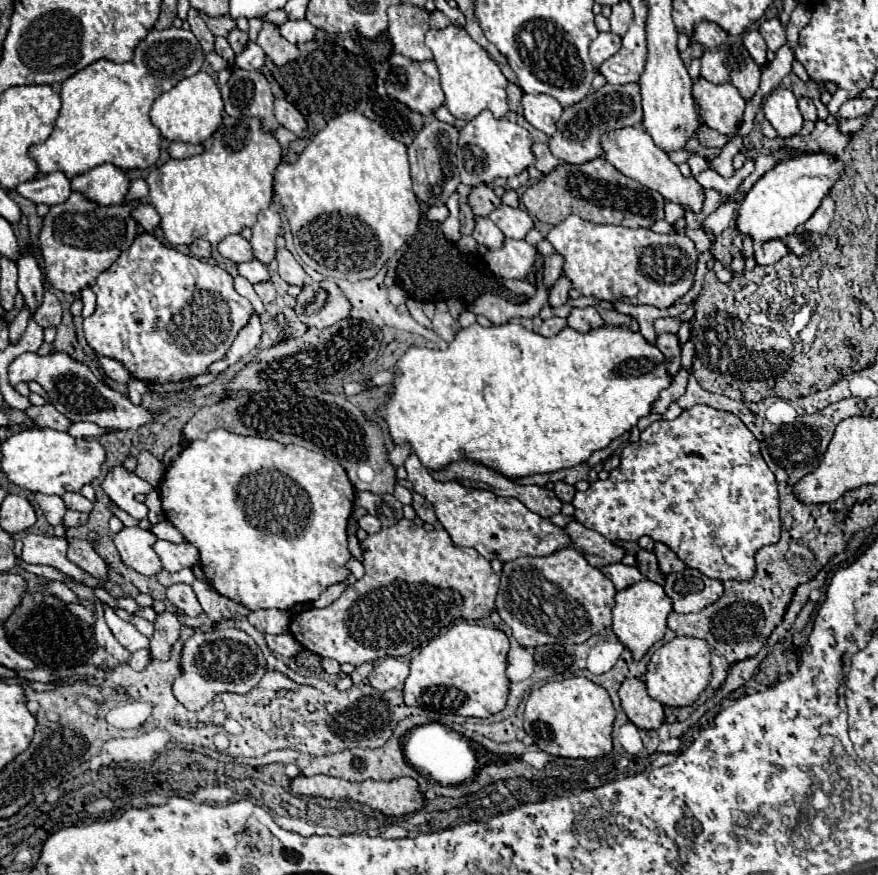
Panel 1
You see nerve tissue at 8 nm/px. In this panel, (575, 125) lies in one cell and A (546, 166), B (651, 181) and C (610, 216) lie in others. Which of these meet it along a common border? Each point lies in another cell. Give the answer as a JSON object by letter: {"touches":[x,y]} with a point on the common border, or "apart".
{"A":{"touches":[552,153]},"B":{"touches":[611,130]},"C":{"touches":[580,163]}}

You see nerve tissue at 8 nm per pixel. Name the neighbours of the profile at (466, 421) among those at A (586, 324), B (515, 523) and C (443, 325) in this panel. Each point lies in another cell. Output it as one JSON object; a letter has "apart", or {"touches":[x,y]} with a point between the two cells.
{"A":{"touches":[583,331]},"B":{"touches":[421,461]},"C":{"touches":[453,337]}}

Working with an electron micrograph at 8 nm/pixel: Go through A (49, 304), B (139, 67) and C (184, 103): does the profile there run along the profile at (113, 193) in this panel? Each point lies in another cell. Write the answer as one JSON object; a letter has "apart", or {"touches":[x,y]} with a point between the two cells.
{"A":"apart","B":{"touches":[99,165]},"C":"apart"}

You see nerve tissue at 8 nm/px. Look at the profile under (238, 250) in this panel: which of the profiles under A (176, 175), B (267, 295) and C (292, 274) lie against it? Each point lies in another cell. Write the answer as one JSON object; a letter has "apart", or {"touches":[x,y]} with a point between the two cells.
{"A":{"touches":[224,237]},"B":"apart","C":"apart"}

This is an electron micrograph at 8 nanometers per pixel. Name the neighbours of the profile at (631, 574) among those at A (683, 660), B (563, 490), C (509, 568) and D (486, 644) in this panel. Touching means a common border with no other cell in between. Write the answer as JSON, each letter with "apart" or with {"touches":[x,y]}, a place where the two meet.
{"A":"apart","B":"apart","C":{"touches":[608,579]},"D":"apart"}

